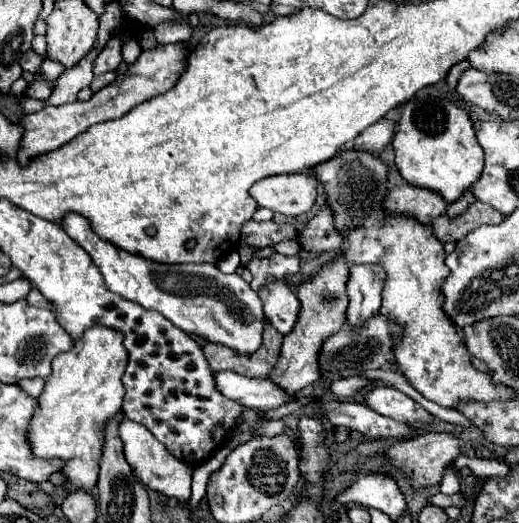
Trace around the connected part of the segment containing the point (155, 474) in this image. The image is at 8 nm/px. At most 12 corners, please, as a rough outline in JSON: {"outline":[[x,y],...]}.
{"outline":[[124,418],[124,456],[140,482],[178,506],[192,468],[144,426]]}

